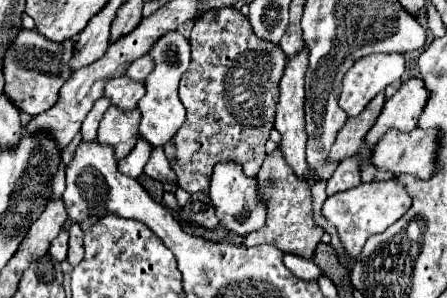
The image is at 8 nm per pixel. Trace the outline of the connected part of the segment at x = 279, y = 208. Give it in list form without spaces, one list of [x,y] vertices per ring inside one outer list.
[[[274,150],[266,156],[258,176],[258,196],[262,196],[266,204],[266,224],[258,232],[252,232],[244,238],[246,246],[258,246],[258,244],[274,244],[284,254],[296,254],[302,258],[312,258],[316,246],[320,244],[320,238],[324,230],[314,222],[312,218],[312,196],[310,196],[310,184],[304,180],[296,180],[292,168],[286,164],[280,150]]]

